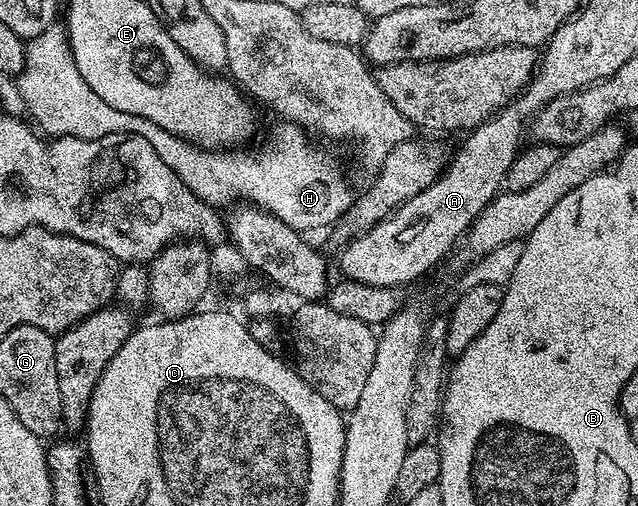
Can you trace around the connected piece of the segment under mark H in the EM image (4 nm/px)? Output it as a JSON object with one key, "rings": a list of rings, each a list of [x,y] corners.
{"rings":[[[61,24],[50,25],[48,31],[29,38],[25,46],[26,65],[17,74],[16,84],[26,100],[29,120],[47,138],[100,139],[113,133],[140,135],[152,143],[156,155],[160,155],[160,159],[172,167],[174,174],[207,205],[229,206],[235,199],[241,199],[299,231],[326,227],[336,220],[339,222],[353,204],[354,193],[348,189],[341,169],[320,150],[309,149],[307,138],[290,121],[277,122],[270,142],[259,153],[206,148],[182,137],[174,137],[164,131],[164,127],[140,119],[140,115],[128,115],[128,111],[108,107],[108,103],[104,103],[104,99],[84,83],[84,75],[80,75],[80,67],[76,67],[76,59],[72,59],[70,42]]]}

